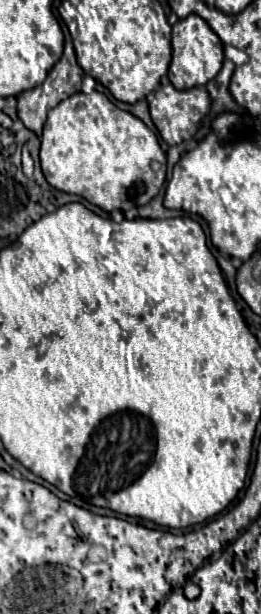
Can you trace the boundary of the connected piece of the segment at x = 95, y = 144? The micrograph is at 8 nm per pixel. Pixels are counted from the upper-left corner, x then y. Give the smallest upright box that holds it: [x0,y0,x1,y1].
[40,92,166,212]

